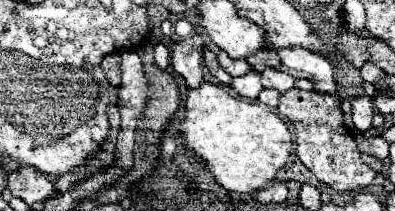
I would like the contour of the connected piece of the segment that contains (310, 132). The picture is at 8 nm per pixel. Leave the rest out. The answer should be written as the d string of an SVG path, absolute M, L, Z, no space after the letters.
M289 90L281 94L279 114L285 122L293 128L293 142L297 158L327 186L337 192L357 192L373 182L377 172L373 172L363 160L361 152L357 150L353 134L343 124L341 100L337 94L319 94L315 90Z

